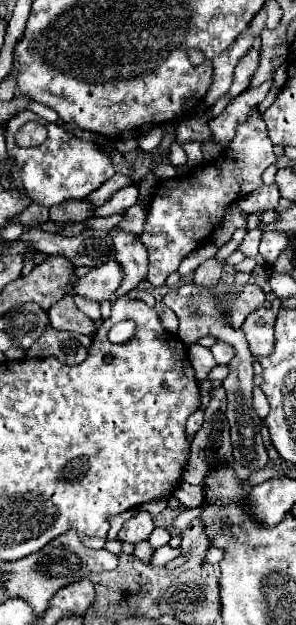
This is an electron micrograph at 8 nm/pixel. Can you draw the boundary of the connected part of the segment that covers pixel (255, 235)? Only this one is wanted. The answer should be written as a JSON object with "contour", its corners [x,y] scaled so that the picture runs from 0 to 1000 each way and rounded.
{"contour":[[[855,365],[834,371],[834,378],[821,381],[821,387],[807,390],[807,400],[828,406],[828,410],[848,410],[861,413],[868,410],[868,394],[875,394],[875,384],[882,384],[882,368],[875,365]]]}

